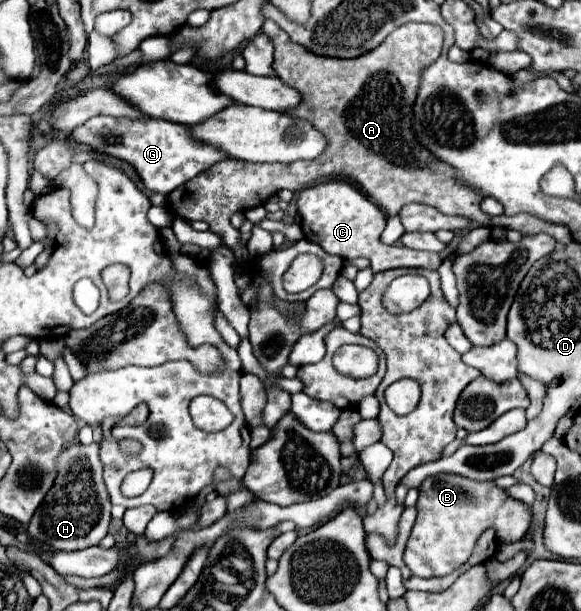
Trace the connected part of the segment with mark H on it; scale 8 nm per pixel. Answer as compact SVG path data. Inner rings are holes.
M73 443L57 457L57 479L27 527L35 541L47 543L55 551L79 551L97 545L107 535L111 501L103 483L99 447L99 443Z

